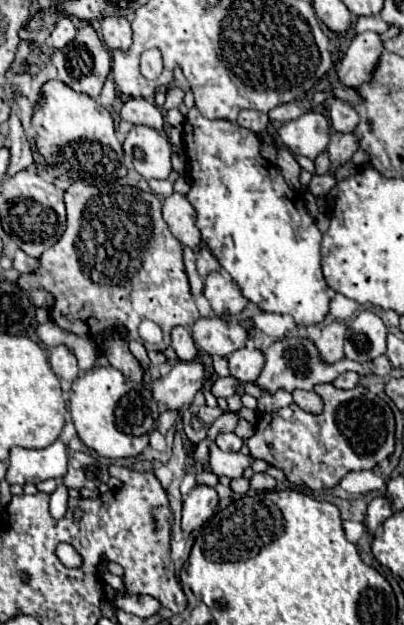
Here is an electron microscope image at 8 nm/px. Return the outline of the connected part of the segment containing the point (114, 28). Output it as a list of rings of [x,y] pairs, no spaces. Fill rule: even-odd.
[[[104,17],[100,21],[104,43],[110,49],[126,49],[132,43],[132,29],[126,17]]]

